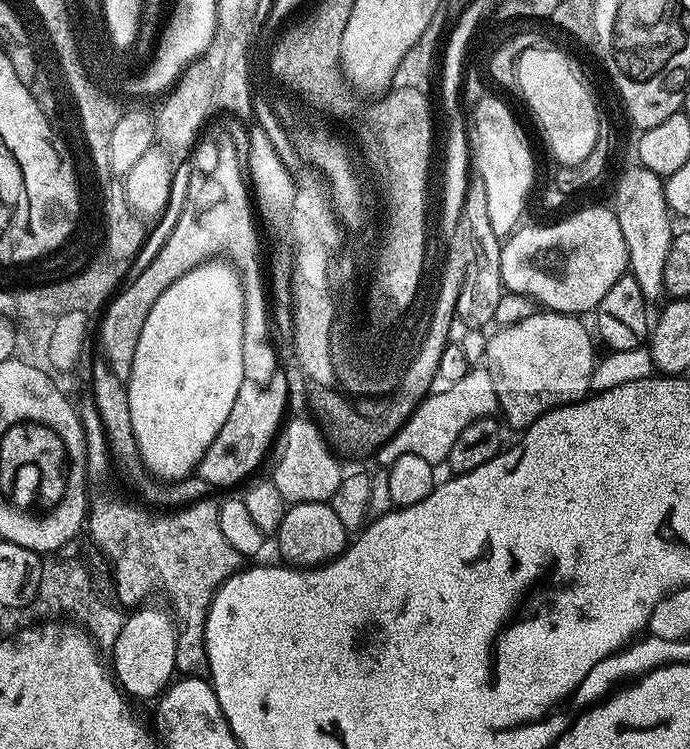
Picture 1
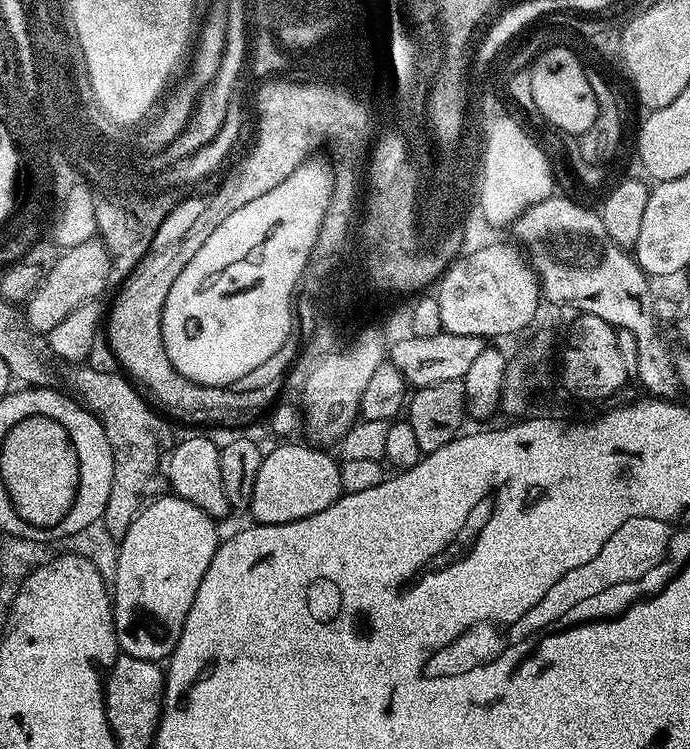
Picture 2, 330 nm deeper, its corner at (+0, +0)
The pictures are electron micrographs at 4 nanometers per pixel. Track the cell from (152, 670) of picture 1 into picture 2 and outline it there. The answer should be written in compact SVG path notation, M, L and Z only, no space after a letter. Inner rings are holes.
M175 494L155 497L132 519L132 525L118 544L112 605L116 643L123 655L157 662L167 661L172 655L186 626L186 614L190 614L190 606L194 606L194 594L198 594L198 586L202 586L202 578L222 543L222 536L216 533L216 524L217 521L194 506L194 502L186 502Z

